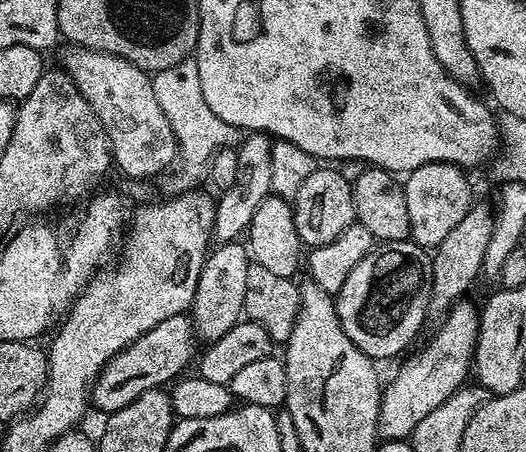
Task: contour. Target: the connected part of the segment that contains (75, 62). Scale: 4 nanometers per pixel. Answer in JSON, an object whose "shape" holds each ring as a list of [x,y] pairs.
{"shape":[[[76,46],[66,49],[60,67],[69,73],[104,126],[116,167],[121,167],[133,180],[145,180],[148,176],[157,178],[168,173],[179,160],[177,142],[155,98],[150,73],[115,54]]]}

